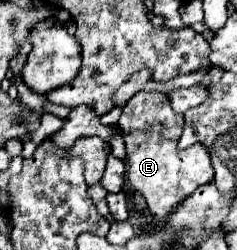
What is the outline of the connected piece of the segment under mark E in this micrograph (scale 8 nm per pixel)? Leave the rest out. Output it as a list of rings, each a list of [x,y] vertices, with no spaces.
[[[141,91],[133,95],[121,113],[119,127],[125,133],[129,153],[127,179],[145,197],[155,217],[167,217],[197,187],[213,183],[215,171],[211,165],[209,149],[201,143],[191,145],[187,149],[177,147],[177,141],[183,133],[183,115],[171,109],[171,101],[165,93]]]

